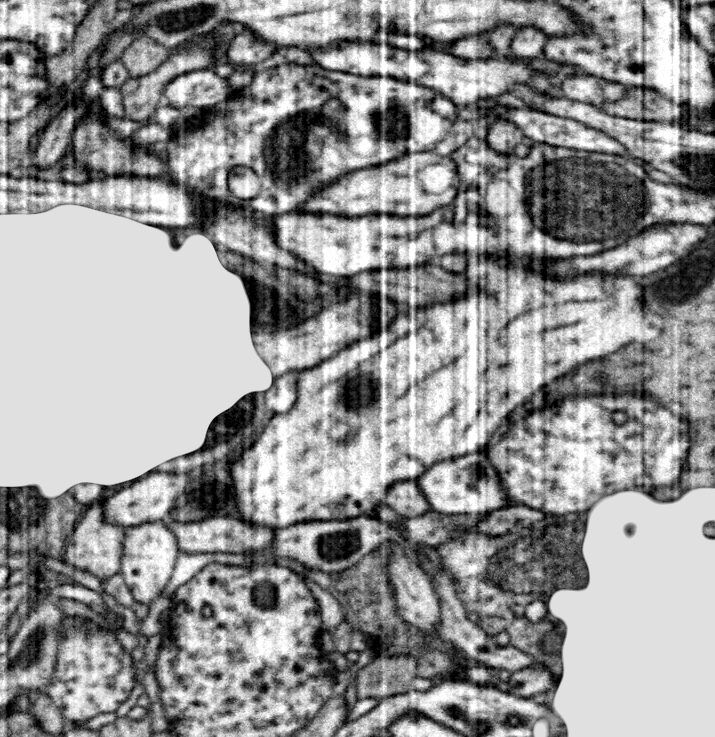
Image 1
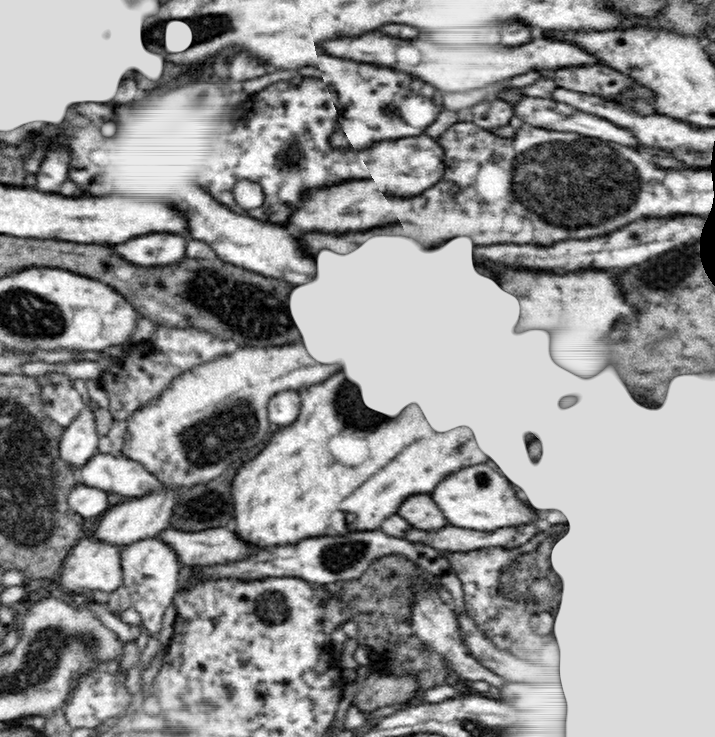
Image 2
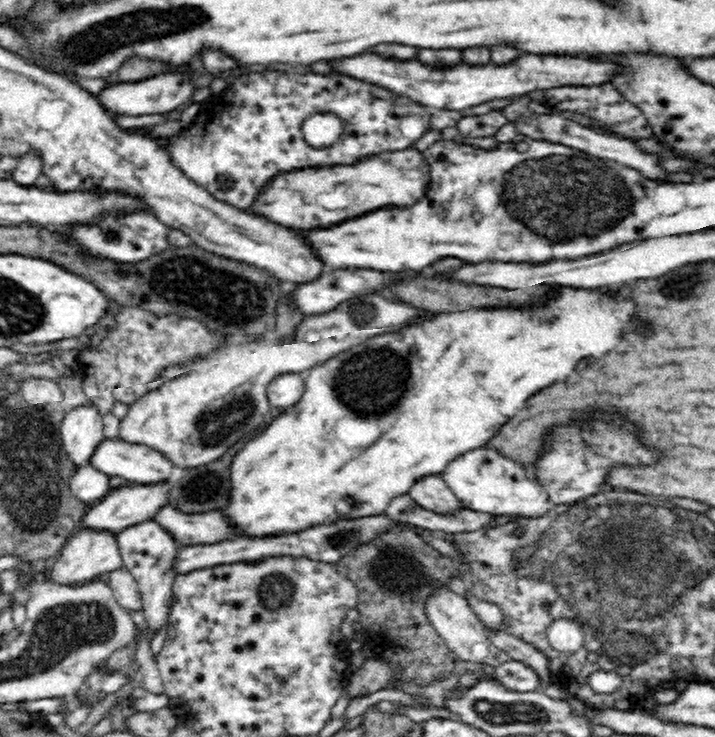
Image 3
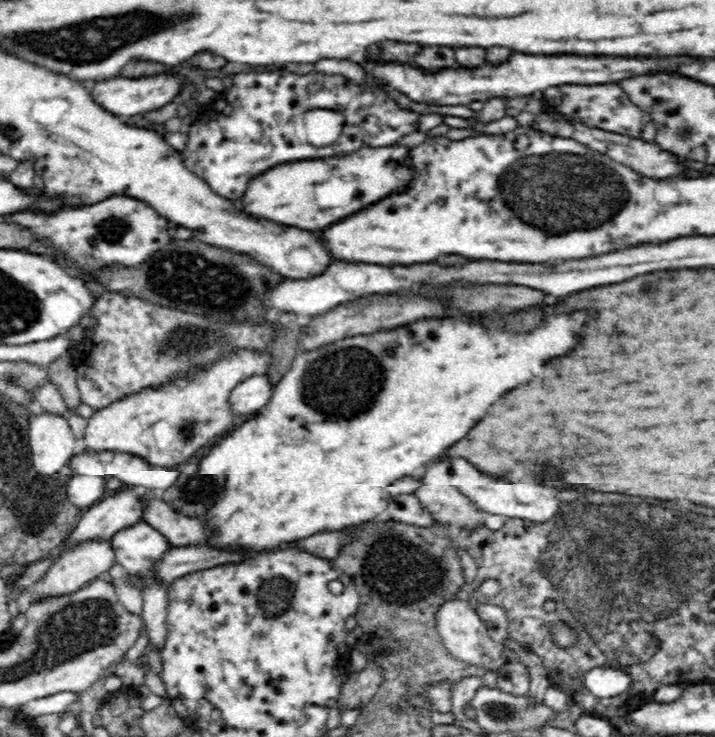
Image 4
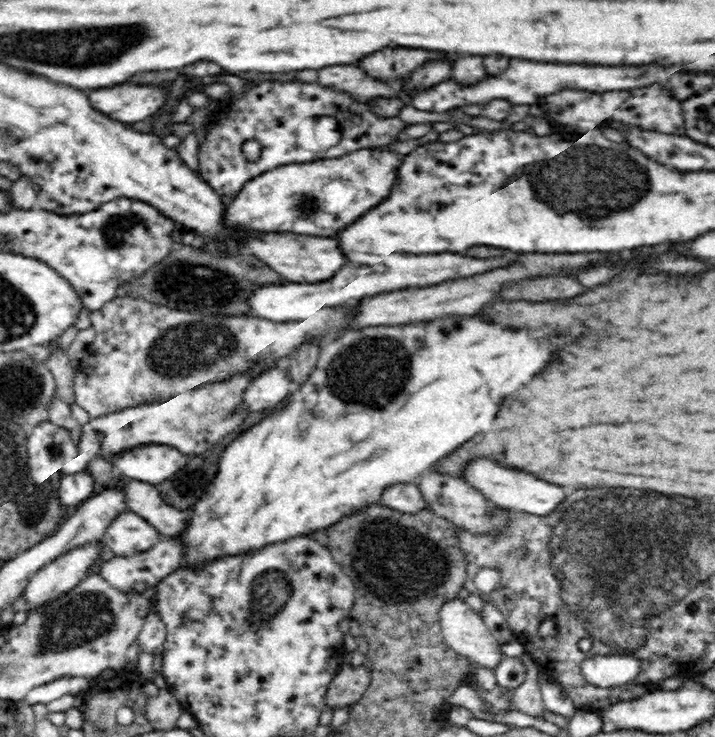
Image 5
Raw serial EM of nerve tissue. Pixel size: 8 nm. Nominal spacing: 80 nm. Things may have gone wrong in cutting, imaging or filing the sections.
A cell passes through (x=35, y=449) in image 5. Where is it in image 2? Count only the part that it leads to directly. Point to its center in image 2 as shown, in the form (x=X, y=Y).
(x=79, y=444)

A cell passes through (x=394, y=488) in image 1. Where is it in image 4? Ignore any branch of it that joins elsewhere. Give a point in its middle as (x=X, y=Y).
(x=448, y=505)

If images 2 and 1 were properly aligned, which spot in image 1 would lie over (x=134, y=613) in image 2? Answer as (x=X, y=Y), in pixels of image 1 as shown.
(x=126, y=600)

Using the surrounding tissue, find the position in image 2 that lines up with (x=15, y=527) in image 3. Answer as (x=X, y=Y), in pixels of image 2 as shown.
(x=10, y=544)

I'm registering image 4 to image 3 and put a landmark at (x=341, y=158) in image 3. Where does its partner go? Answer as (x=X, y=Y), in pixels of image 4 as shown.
(x=339, y=155)

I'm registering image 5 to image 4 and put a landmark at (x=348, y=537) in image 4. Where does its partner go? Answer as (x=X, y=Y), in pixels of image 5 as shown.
(x=345, y=531)

